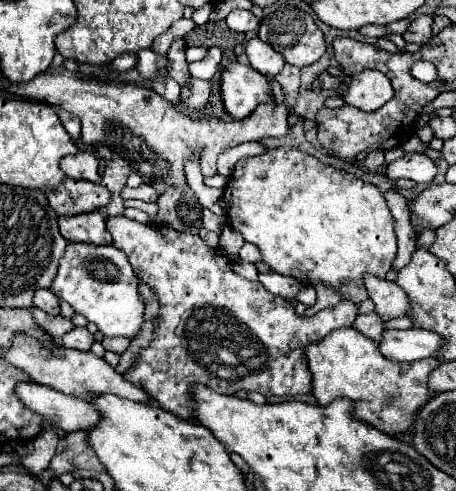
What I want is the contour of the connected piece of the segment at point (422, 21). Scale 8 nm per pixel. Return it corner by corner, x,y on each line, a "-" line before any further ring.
420,16
416,18
408,30
402,34
406,42
416,42
416,44
426,44
430,40
430,28
432,28
434,18
432,16

